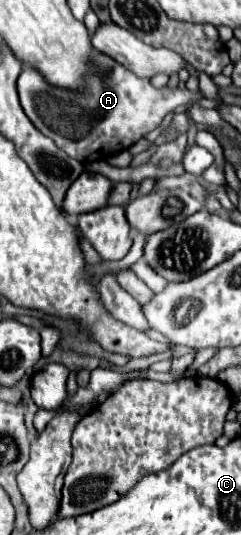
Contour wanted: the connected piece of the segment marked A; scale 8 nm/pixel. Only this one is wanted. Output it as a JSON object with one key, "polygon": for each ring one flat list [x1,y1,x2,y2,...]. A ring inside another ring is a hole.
{"polygon":[[94,52,90,54,82,80,82,90,64,90,48,84,36,68,24,66,16,84,22,110,30,122,78,162,112,158,158,128,168,112,174,112,178,106,190,104,192,100,204,98,200,90,190,92,180,86,156,88,148,78,140,78,130,70,124,70,124,66,116,60,100,52,96,52,96,60]]}

